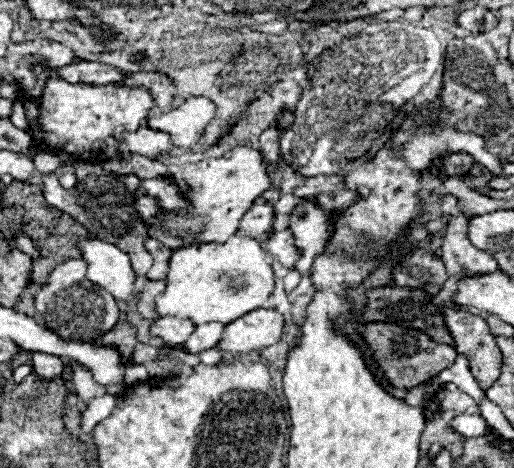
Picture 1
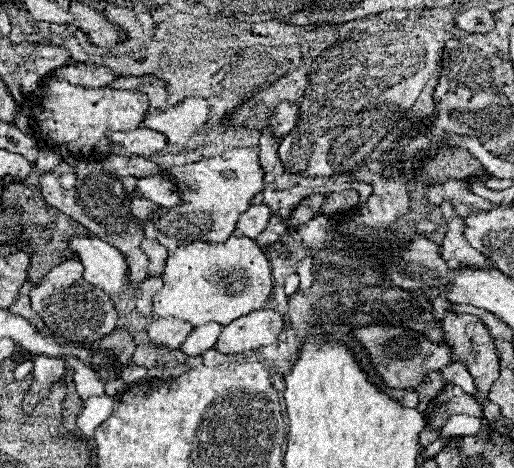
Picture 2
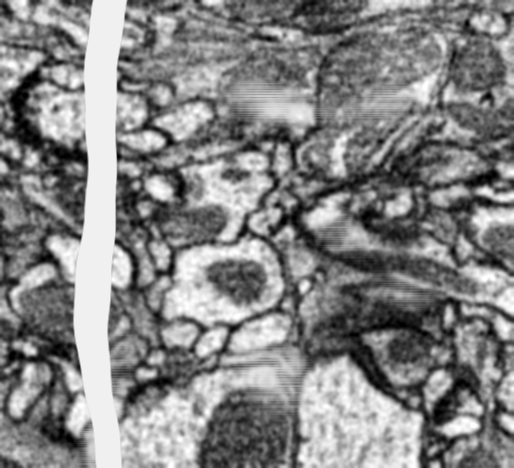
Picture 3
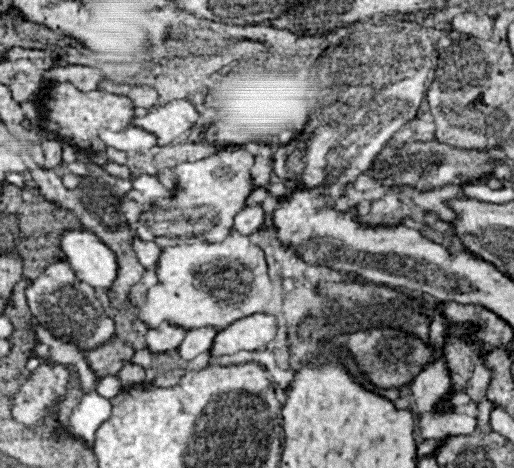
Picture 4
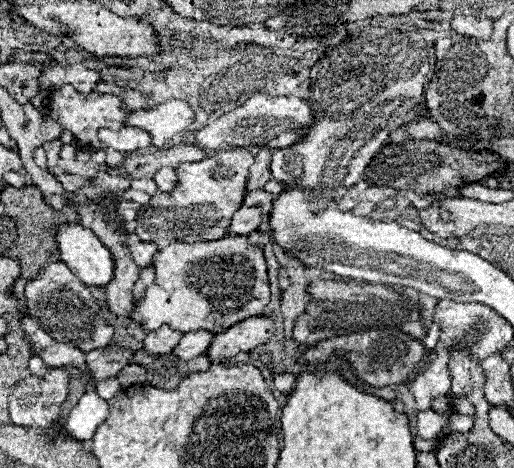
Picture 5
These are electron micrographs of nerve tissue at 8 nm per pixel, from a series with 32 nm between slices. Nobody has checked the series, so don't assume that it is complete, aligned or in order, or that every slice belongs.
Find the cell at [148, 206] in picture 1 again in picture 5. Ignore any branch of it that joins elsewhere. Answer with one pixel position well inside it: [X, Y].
[128, 211]

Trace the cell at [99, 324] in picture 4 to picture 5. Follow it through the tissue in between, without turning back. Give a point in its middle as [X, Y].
[57, 300]

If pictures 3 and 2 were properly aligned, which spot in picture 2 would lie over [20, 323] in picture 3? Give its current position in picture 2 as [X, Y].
[38, 323]

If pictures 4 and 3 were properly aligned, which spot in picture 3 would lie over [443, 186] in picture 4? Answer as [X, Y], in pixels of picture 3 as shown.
[449, 186]

